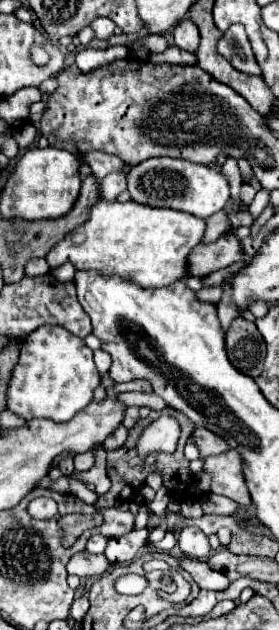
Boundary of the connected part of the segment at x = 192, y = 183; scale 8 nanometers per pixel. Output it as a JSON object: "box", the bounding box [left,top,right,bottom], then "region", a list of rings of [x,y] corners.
{"box":[126,157,230,219],"region":[[[172,157],[146,159],[128,171],[126,181],[132,201],[150,207],[168,207],[186,211],[200,219],[206,219],[222,211],[226,201],[230,199],[228,181],[214,167],[192,163],[186,159],[172,159]]]}

